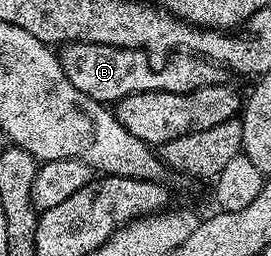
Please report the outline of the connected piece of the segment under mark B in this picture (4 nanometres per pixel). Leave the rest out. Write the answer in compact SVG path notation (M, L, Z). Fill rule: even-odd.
M66 42L60 47L59 57L61 67L79 88L91 100L102 104L116 104L121 98L128 94L138 94L139 92L191 92L195 88L204 86L216 86L222 81L222 67L213 65L206 58L198 58L184 52L178 52L162 61L161 66L156 70L154 63L148 54L142 50L132 50L131 48L119 48L118 46L108 46L107 44L87 44L86 42Z

